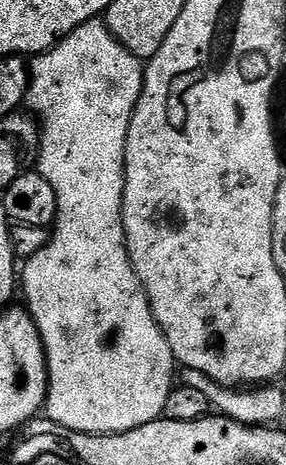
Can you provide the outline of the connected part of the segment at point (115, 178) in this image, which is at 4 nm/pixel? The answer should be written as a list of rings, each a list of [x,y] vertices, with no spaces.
[[[94,19],[75,27],[65,37],[62,37],[56,45],[46,49],[44,53],[36,54],[29,65],[29,86],[27,92],[27,109],[37,113],[36,120],[39,122],[41,134],[41,148],[37,150],[35,158],[36,172],[51,183],[51,191],[55,191],[57,211],[51,226],[49,241],[41,251],[35,251],[35,255],[24,258],[19,269],[19,289],[25,292],[24,308],[28,309],[33,323],[45,348],[45,366],[49,368],[49,395],[45,398],[44,412],[49,412],[49,417],[54,421],[54,426],[71,433],[96,433],[108,435],[110,433],[126,433],[135,427],[143,427],[152,421],[162,420],[167,395],[175,387],[173,381],[173,365],[175,358],[159,323],[153,314],[153,308],[149,306],[149,300],[145,294],[145,288],[141,280],[135,275],[133,264],[129,258],[129,252],[125,246],[125,224],[121,208],[123,207],[123,191],[125,190],[125,144],[127,143],[127,131],[131,127],[131,119],[135,107],[139,103],[139,95],[143,91],[145,75],[142,62],[135,55],[131,55],[111,35],[104,20]]]

